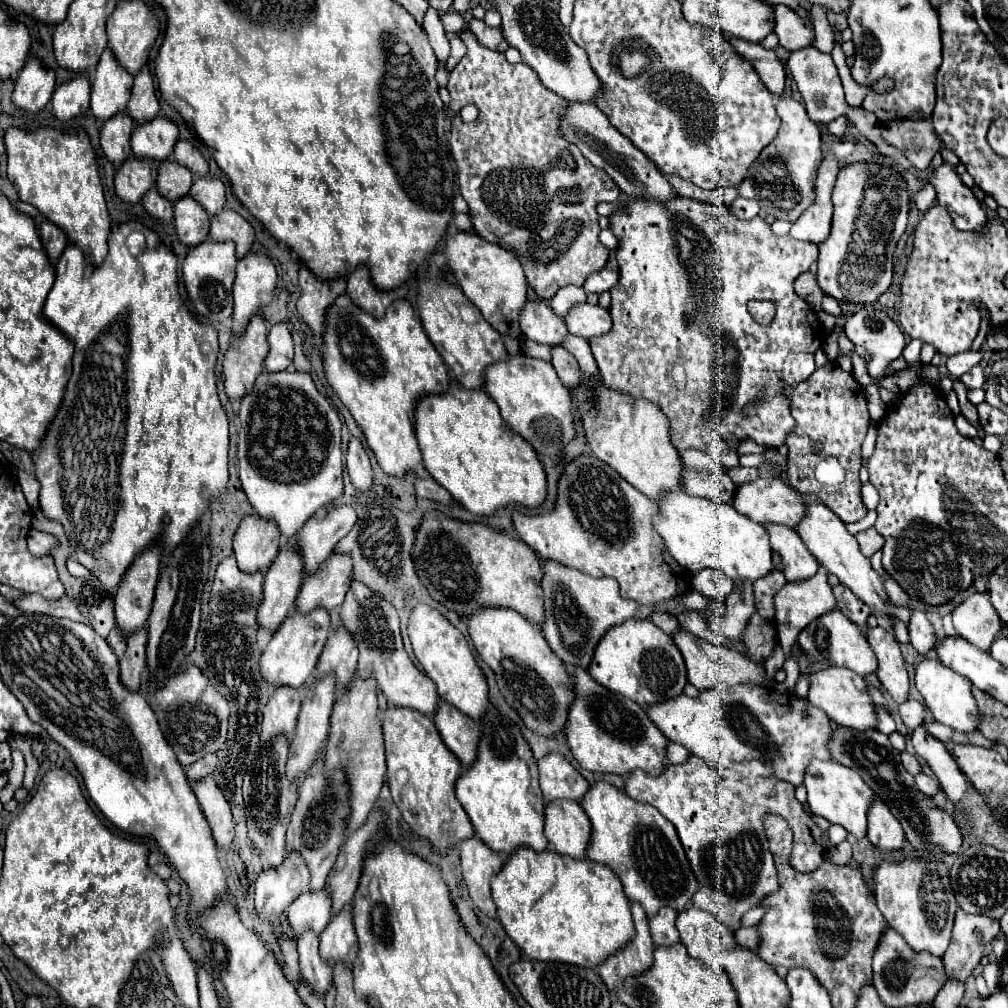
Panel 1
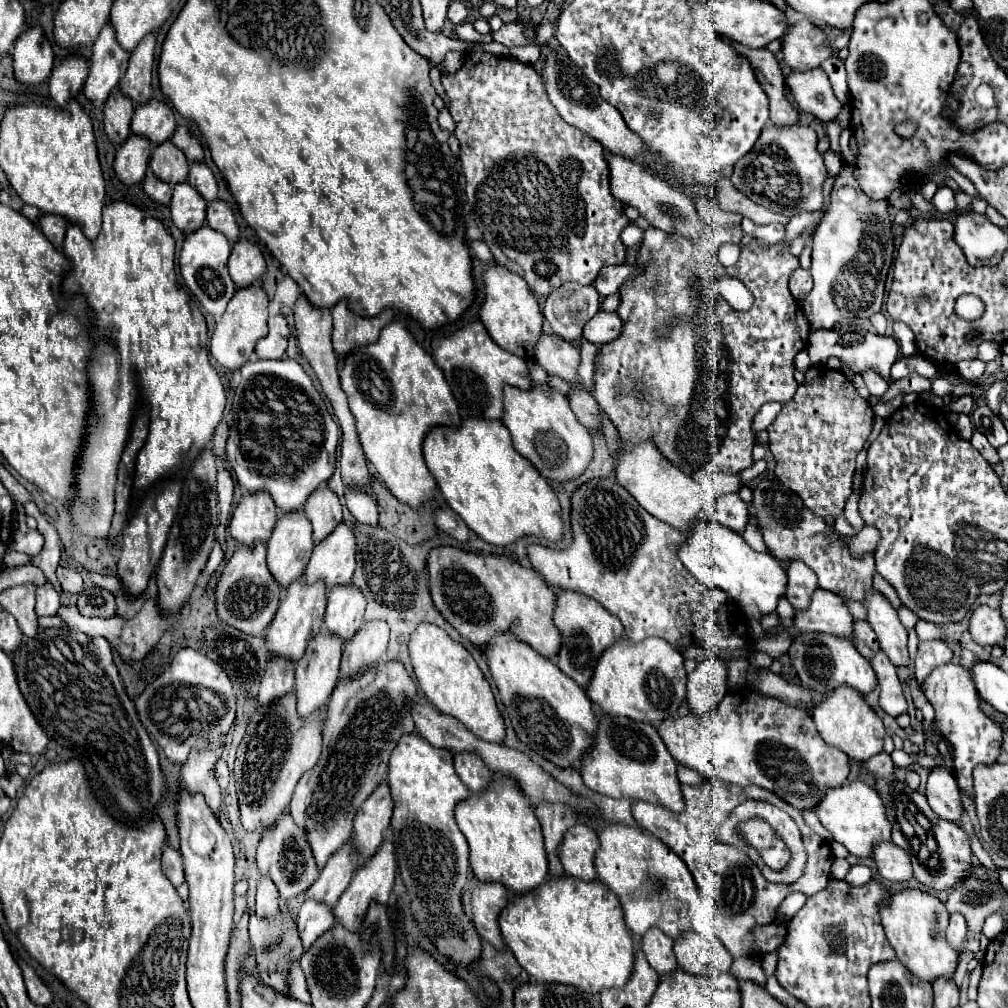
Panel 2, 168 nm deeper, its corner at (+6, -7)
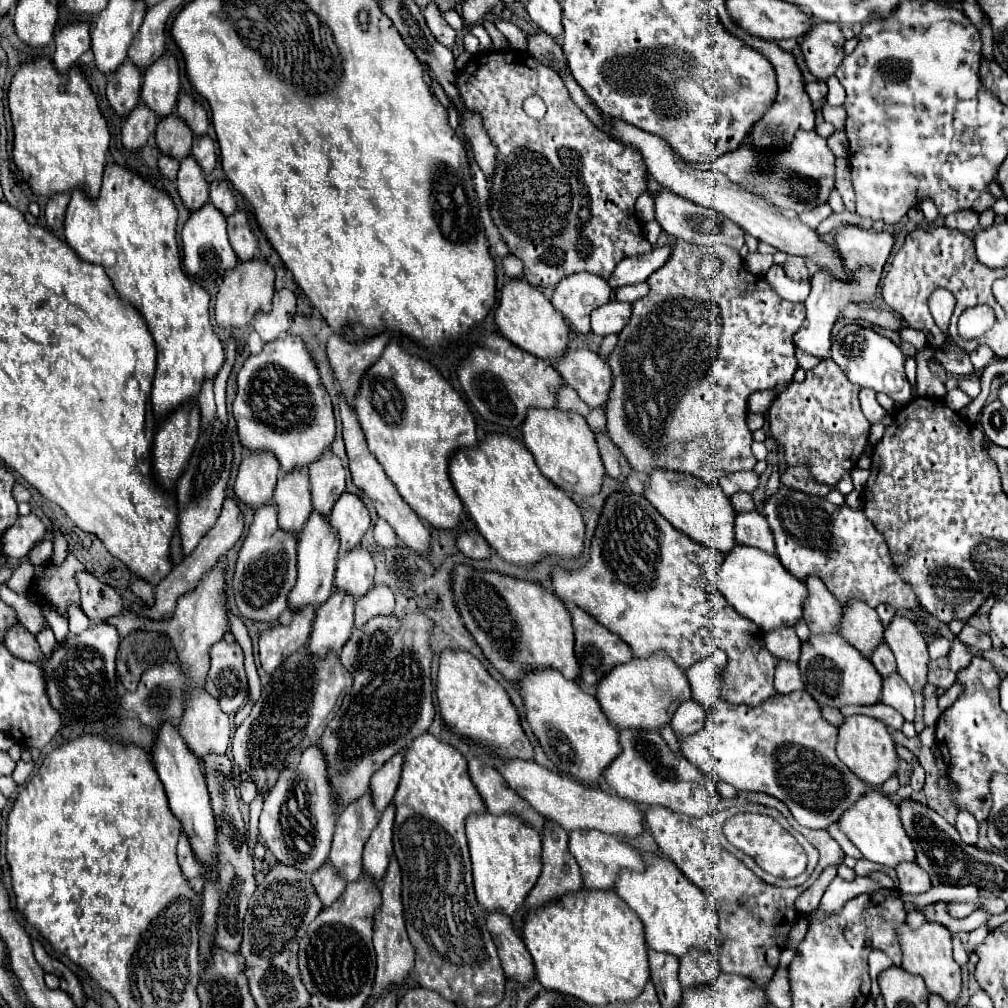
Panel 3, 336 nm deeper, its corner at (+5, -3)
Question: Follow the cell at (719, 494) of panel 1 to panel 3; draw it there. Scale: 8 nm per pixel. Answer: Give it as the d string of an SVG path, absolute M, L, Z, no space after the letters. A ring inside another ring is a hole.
M757 510L735 516L735 534L737 534L737 544L741 546L755 546L769 554L775 554L775 540L771 528L765 516L759 514Z

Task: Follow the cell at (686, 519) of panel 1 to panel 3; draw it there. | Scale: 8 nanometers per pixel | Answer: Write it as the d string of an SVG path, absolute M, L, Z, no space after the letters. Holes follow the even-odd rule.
M735 546L725 558L713 578L723 592L725 600L745 618L755 622L763 632L771 632L783 626L795 626L803 616L807 600L807 586L789 574L777 556L751 546Z

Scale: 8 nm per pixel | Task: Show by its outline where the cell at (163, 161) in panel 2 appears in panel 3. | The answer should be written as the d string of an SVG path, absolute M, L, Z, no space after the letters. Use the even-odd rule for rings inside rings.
M173 112L173 114L167 114L165 118L159 120L155 140L157 140L157 146L163 154L169 154L177 160L183 160L191 152L193 132L185 124L185 120L181 120Z

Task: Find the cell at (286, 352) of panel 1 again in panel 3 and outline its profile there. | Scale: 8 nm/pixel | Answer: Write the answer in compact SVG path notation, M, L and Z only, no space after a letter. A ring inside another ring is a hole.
M287 288L275 290L271 312L257 314L257 318L253 320L253 328L259 332L263 342L283 338L287 334L291 322L293 322L295 312L297 312L297 296L295 296L295 292L291 292Z

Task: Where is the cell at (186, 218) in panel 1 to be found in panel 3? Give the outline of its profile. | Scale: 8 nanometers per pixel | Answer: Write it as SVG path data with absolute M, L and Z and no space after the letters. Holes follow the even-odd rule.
M193 154L181 160L177 186L179 186L181 200L189 210L199 210L205 202L209 202L209 184L205 180L201 166L197 166Z

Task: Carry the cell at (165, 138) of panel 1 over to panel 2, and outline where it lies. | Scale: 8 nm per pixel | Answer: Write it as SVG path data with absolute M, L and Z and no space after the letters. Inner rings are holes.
M150 100L144 106L136 106L130 130L132 134L140 134L142 138L148 138L154 146L158 146L160 142L172 138L176 130L176 118L166 104Z

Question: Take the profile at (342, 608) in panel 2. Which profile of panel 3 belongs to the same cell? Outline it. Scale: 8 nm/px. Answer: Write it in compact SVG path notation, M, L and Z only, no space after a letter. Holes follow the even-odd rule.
M357 546L339 556L335 588L349 592L351 596L363 596L373 584L373 574L375 562L371 558L371 552Z

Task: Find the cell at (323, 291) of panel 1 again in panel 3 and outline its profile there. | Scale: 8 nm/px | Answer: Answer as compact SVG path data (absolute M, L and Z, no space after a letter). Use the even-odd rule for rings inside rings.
M341 398L339 406L341 406L341 418L343 418L343 440L345 440L345 448L347 448L347 456L349 456L349 470L351 470L355 488L359 488L361 494L373 502L377 514L391 524L391 528L395 530L395 534L399 536L399 540L403 542L403 546L407 546L415 554L429 552L429 548L431 548L431 530L429 530L429 526L407 506L407 502L401 498L401 494L397 492L397 488L393 486L393 482L383 472L381 464L369 452L365 434L363 434L359 422L357 422L355 412L349 408L349 404L345 402L345 398Z

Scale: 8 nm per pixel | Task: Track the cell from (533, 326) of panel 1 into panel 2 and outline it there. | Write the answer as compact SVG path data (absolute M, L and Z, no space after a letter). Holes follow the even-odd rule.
M540 334L540 338L536 340L534 358L548 374L556 374L572 386L580 384L576 372L580 364L580 356L578 356L578 348L572 342L556 334Z

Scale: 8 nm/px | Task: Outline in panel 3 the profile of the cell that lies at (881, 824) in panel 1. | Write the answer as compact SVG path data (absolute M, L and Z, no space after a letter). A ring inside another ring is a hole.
M901 862L897 868L897 880L899 880L899 886L897 890L905 892L905 894L923 894L931 888L931 882L929 882L929 874L919 866L919 864L911 864L911 862Z

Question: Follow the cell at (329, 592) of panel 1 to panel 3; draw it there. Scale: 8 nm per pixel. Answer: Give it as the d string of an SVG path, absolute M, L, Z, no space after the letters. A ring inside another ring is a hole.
M343 492L331 510L329 522L339 530L341 552L347 552L353 546L359 546L371 524L371 516L357 492Z

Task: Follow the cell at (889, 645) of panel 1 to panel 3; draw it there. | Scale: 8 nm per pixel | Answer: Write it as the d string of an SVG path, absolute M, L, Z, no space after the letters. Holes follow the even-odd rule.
M893 674L883 680L883 704L893 706L907 722L913 722L915 718L915 706L913 706L913 690L907 686L907 682Z

